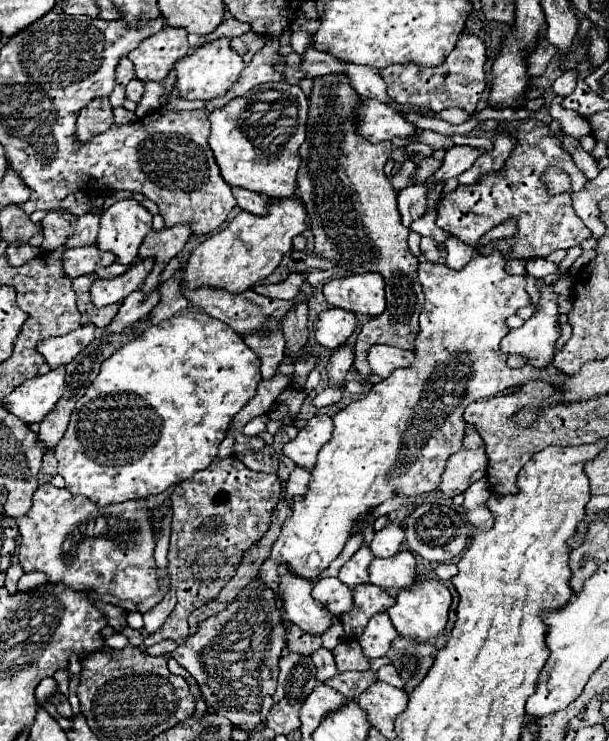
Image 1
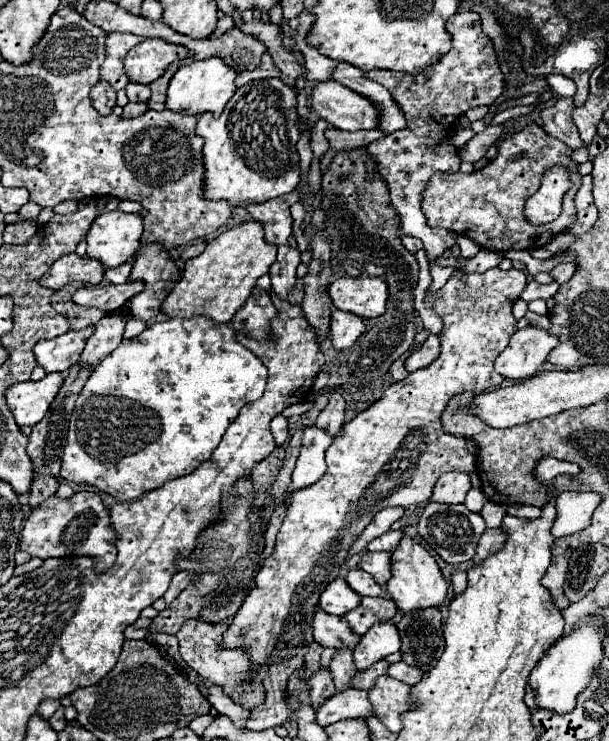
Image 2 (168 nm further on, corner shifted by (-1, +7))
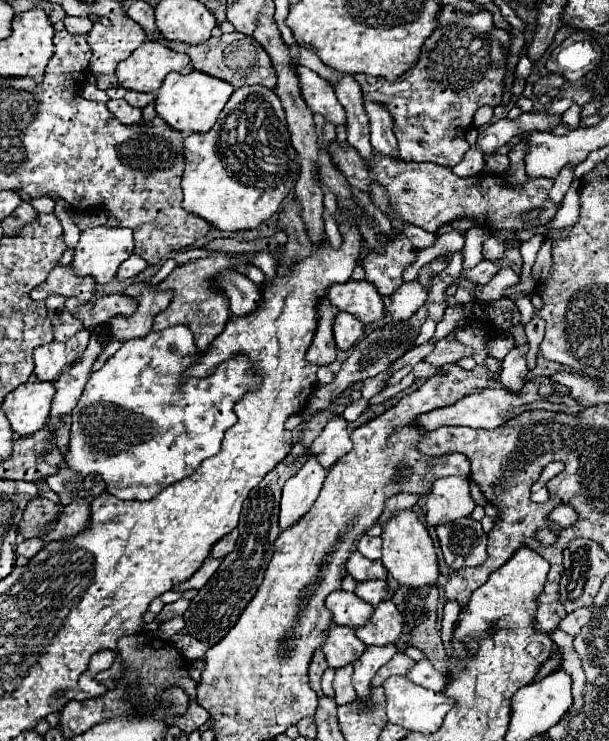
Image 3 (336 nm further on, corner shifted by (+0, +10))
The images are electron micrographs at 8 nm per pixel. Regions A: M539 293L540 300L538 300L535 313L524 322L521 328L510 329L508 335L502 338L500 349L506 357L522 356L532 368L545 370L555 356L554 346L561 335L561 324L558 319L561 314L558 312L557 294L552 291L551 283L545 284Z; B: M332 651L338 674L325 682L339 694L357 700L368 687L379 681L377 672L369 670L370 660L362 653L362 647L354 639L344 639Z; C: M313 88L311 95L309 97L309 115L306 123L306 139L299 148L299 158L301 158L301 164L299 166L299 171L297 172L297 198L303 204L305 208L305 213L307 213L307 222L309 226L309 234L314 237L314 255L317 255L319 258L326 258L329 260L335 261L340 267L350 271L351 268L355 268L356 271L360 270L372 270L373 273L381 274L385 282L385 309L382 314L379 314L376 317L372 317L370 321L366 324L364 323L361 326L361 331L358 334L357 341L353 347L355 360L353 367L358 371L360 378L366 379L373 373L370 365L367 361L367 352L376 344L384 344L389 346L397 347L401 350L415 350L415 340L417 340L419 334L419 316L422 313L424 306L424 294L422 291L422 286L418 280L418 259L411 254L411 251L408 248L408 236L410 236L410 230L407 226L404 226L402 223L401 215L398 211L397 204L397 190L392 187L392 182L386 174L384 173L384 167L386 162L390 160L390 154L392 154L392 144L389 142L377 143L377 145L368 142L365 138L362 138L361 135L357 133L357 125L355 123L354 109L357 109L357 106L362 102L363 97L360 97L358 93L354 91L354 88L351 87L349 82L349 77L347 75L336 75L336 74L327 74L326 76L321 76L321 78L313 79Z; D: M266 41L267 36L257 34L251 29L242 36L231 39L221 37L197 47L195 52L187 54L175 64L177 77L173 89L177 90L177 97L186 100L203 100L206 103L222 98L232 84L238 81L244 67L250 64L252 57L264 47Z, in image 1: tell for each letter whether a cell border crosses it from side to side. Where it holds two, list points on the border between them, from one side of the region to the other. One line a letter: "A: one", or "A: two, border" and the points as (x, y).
A: one
B: two, border (368, 670), (349, 670), (338, 673)
C: one
D: two, border (230, 39), (229, 46), (246, 64)

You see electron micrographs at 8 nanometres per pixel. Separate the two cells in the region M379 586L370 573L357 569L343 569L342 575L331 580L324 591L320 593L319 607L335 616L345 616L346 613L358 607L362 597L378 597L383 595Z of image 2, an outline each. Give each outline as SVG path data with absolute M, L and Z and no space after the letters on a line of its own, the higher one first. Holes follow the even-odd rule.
M360 567L349 569L349 571L343 569L342 575L348 586L351 586L351 590L355 591L360 597L383 595L383 588L375 582L370 573L363 571Z
M343 575L331 580L324 591L320 593L319 607L335 616L345 616L346 613L358 607L361 598L345 581Z

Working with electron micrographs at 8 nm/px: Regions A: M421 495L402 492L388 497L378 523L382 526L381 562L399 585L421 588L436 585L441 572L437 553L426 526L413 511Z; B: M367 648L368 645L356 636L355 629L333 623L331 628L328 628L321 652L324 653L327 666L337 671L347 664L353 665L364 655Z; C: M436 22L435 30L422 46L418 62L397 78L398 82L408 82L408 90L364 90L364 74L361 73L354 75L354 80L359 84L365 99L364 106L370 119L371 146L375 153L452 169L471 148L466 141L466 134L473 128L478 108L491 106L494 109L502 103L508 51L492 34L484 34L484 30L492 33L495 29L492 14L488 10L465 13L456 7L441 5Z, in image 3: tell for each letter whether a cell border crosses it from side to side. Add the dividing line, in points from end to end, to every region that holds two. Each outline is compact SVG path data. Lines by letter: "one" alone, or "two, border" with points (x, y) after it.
A: two, border (412, 509), (400, 509), (380, 524)
B: one
C: two, border (365, 100), (380, 103), (389, 113), (393, 121), (392, 131), (397, 141), (399, 158)

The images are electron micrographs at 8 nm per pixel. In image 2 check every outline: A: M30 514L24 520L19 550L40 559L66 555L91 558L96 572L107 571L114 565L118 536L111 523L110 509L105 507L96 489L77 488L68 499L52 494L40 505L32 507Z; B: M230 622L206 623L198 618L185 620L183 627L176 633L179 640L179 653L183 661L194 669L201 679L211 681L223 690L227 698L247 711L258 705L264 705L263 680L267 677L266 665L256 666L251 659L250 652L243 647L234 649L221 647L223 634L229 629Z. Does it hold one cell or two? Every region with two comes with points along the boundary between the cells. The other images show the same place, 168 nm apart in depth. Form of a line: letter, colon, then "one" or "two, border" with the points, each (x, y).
A: one
B: one

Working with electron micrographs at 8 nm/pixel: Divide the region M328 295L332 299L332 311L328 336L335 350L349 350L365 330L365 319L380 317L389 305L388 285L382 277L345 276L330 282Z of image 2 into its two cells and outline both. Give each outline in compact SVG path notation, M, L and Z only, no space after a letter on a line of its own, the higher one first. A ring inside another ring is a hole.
M345 276L330 282L332 306L355 313L363 320L380 317L389 305L388 285L382 277Z
M334 308L332 311L328 336L335 350L349 350L363 334L366 324L361 317L349 311Z

